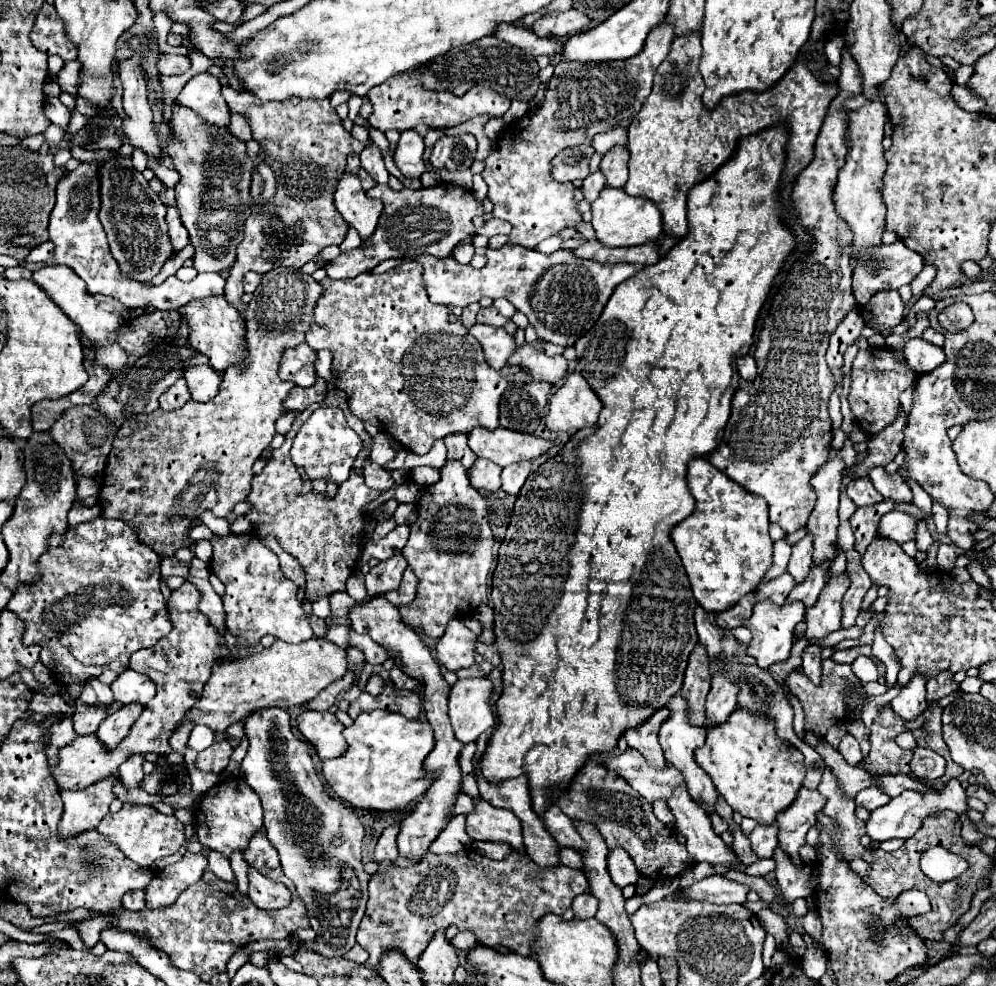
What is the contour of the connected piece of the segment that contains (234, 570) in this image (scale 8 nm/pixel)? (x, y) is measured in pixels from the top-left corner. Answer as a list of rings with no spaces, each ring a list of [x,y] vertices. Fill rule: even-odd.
[[[257,535],[215,537],[211,543],[213,557],[209,569],[225,585],[225,593],[221,597],[225,623],[241,645],[253,647],[263,635],[273,635],[285,643],[301,643],[313,637],[303,603],[297,601],[297,585],[283,577],[279,559],[257,539]]]

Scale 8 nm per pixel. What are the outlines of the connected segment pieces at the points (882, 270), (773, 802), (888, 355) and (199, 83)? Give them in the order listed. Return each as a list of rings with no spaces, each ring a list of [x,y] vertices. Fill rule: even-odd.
[[[895,241],[891,245],[881,245],[877,249],[869,249],[869,253],[861,253],[861,261],[857,261],[853,269],[853,295],[857,299],[857,305],[865,307],[873,297],[873,293],[909,285],[919,275],[921,269],[923,269],[923,257],[907,249],[901,241]]]
[[[735,709],[727,723],[711,727],[707,731],[707,741],[701,749],[695,751],[695,761],[711,777],[717,793],[729,803],[729,807],[733,811],[739,811],[743,817],[755,819],[759,825],[773,825],[777,815],[797,799],[797,793],[803,787],[805,779],[803,755],[775,735],[773,723],[769,719],[753,717],[743,709]]]
[[[879,347],[859,349],[859,353],[851,365],[851,391],[847,397],[859,427],[865,433],[875,435],[875,433],[883,431],[887,425],[891,425],[897,417],[901,391],[905,391],[909,387],[913,389],[915,381],[917,381],[917,375],[905,363],[899,363],[889,349],[885,349],[885,347],[883,349],[879,349]]]
[[[209,73],[191,77],[183,91],[177,95],[177,103],[193,109],[209,125],[219,129],[229,127],[229,107],[221,97],[221,83]]]

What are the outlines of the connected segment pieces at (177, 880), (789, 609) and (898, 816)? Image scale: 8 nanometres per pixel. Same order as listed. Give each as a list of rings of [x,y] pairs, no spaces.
[[[185,853],[181,861],[167,865],[163,871],[153,875],[147,893],[147,909],[161,909],[175,903],[181,891],[197,883],[207,869],[207,859],[203,855]]]
[[[759,601],[753,605],[753,615],[749,617],[749,621],[745,621],[745,627],[753,635],[753,639],[747,647],[747,653],[755,659],[755,663],[761,669],[767,669],[773,663],[789,659],[789,653],[793,647],[793,631],[795,631],[795,625],[803,619],[803,615],[805,615],[805,607],[801,603],[777,607],[771,601]]]
[[[957,779],[949,781],[949,785],[945,785],[941,791],[925,791],[925,793],[917,793],[917,791],[905,791],[899,797],[891,799],[887,805],[875,809],[871,813],[871,819],[867,821],[867,835],[873,841],[887,841],[887,839],[909,839],[917,833],[917,829],[923,825],[923,819],[937,813],[937,811],[955,811],[957,815],[965,813],[967,809],[967,795],[965,789],[961,787],[961,783],[957,783]]]

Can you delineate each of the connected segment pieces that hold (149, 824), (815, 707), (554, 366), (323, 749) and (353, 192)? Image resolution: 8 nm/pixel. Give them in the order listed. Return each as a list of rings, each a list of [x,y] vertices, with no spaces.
[[[125,803],[121,807],[121,811],[109,813],[99,823],[97,831],[103,837],[109,837],[109,841],[113,841],[113,845],[117,845],[117,849],[121,853],[125,853],[125,857],[129,857],[133,863],[137,863],[137,865],[141,865],[145,869],[153,861],[177,853],[183,839],[185,839],[185,825],[177,817],[163,815],[163,813],[155,811],[149,805],[129,805],[129,803]]]
[[[825,659],[823,661],[823,683],[819,687],[813,685],[805,675],[801,675],[797,671],[793,671],[787,677],[787,687],[791,689],[791,693],[803,705],[803,711],[805,711],[805,731],[811,731],[815,735],[825,735],[831,725],[837,725],[837,723],[841,723],[841,719],[845,719],[845,715],[847,715],[845,685],[859,685],[859,679],[851,671],[851,665],[841,665],[841,663],[835,663],[833,659]]]
[[[543,341],[537,343],[527,343],[525,347],[517,349],[507,365],[517,365],[525,369],[535,381],[545,381],[545,383],[559,383],[565,373],[567,373],[567,359],[565,357],[547,357],[543,353]]]
[[[303,711],[297,717],[297,729],[317,749],[321,759],[333,759],[345,755],[347,743],[343,737],[343,725],[329,711]]]
[[[343,173],[334,192],[334,204],[349,227],[353,227],[361,243],[365,243],[377,229],[383,211],[381,201],[367,197],[357,175]]]

